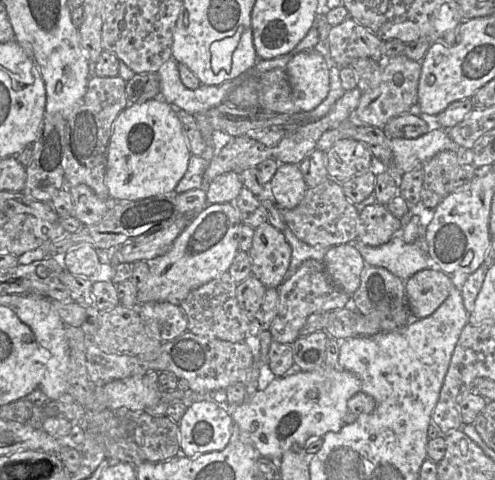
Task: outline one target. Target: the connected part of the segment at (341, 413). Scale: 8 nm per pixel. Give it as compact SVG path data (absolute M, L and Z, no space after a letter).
M321 367L276 377L266 389L237 406L228 404L228 412L239 428L239 439L252 445L263 457L279 461L291 449L304 449L312 440L344 426L347 402L361 391L361 382L341 368Z

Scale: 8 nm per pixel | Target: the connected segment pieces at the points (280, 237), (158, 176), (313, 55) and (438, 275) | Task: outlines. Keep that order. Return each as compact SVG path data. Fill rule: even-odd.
M268 221L254 229L252 246L247 251L251 261L252 276L259 279L265 287L278 288L286 279L292 257L292 248L283 232Z
M153 98L142 103L129 103L116 117L107 153L105 184L110 200L140 200L174 191L185 175L191 152L188 148L182 124L175 108L162 98Z
M315 49L294 55L285 67L294 103L303 112L316 108L330 88L329 66Z
M431 269L421 270L407 279L407 304L414 319L423 319L433 314L448 297L453 285L445 272Z

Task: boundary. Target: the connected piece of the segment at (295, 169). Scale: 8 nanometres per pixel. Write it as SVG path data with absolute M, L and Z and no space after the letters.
M280 164L270 181L272 199L279 208L293 209L304 198L307 185L297 164Z

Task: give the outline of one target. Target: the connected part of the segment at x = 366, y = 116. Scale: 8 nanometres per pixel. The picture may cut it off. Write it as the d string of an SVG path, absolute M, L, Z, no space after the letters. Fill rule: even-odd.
M397 55L378 61L382 66L380 82L376 87L362 93L355 116L361 123L383 128L391 119L408 111L418 104L418 86L421 75L421 62L405 55Z

